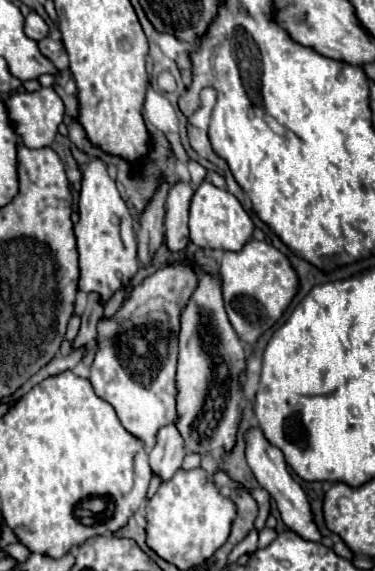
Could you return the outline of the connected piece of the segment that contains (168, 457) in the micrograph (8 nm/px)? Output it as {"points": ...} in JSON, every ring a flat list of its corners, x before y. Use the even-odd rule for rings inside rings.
{"points":[[167,424,157,432,157,442,149,450,149,466,163,480,169,480,175,470,181,466,185,456,185,444,177,432,177,424]]}

